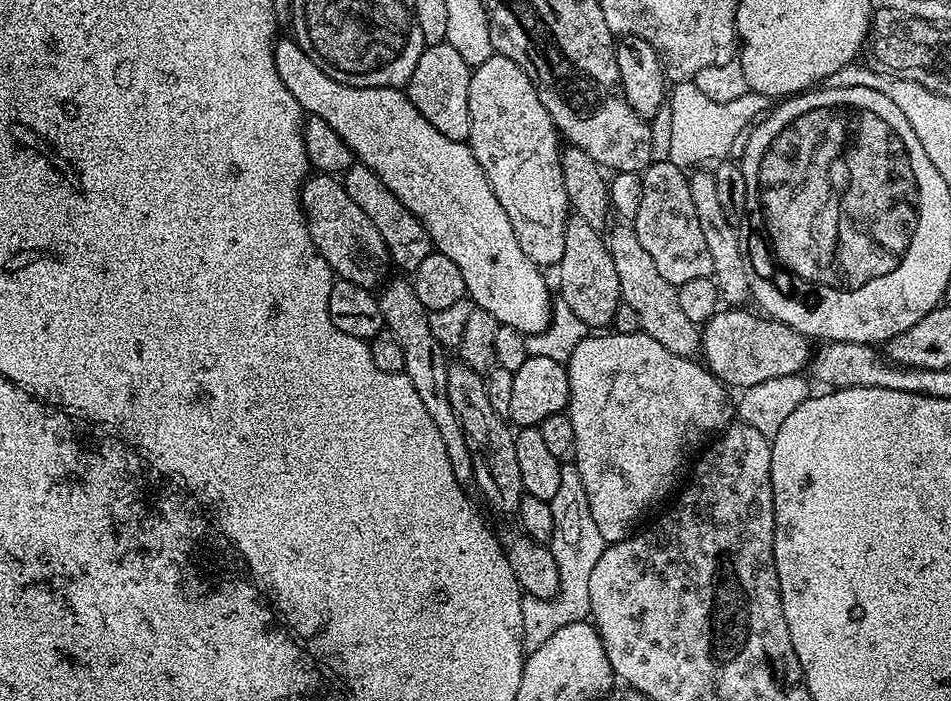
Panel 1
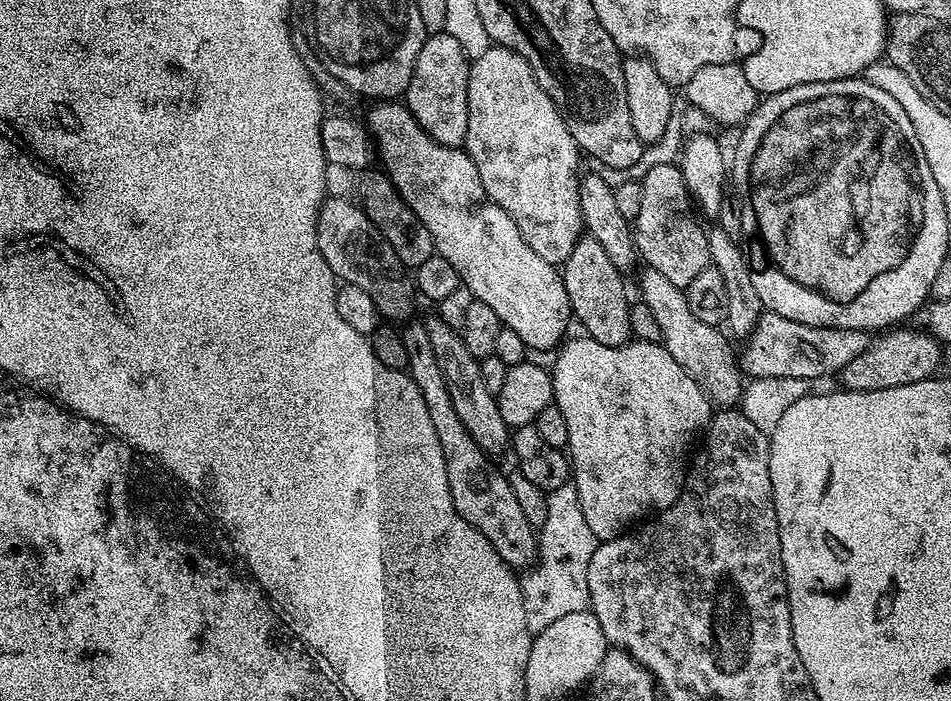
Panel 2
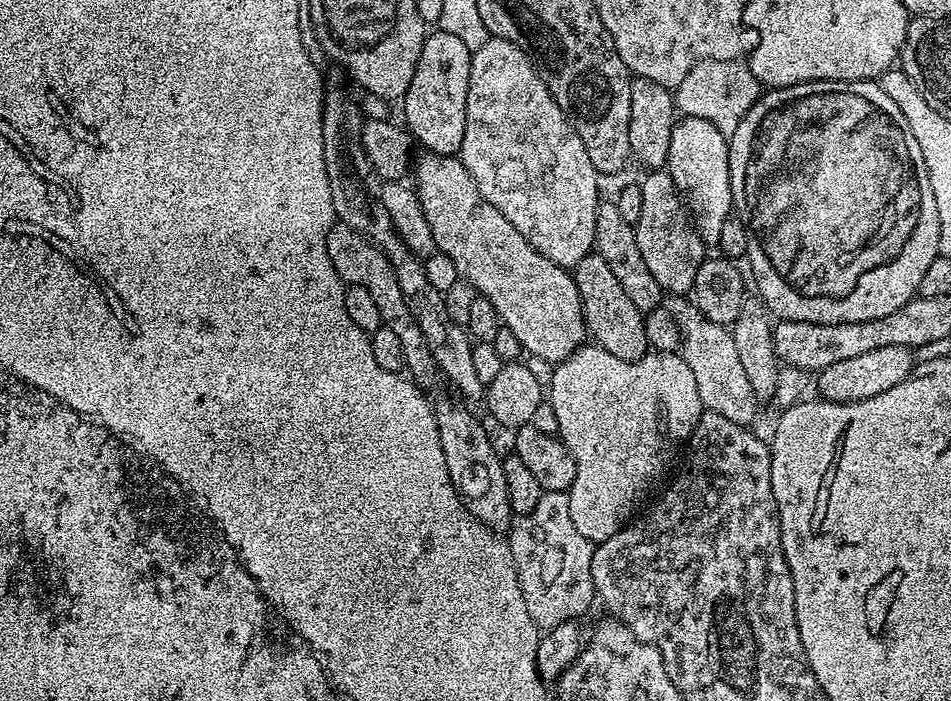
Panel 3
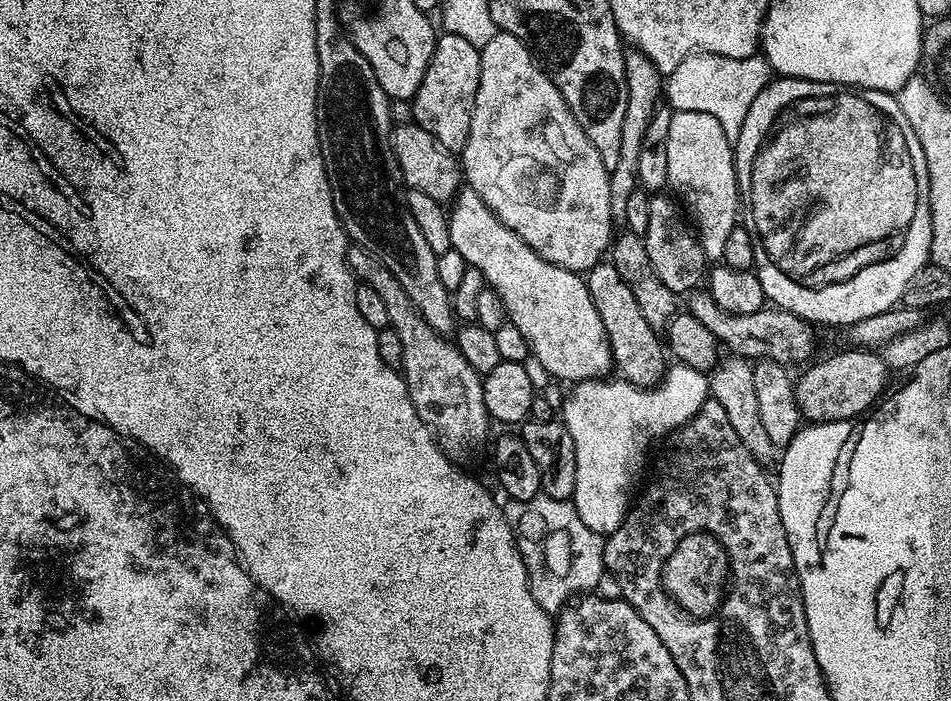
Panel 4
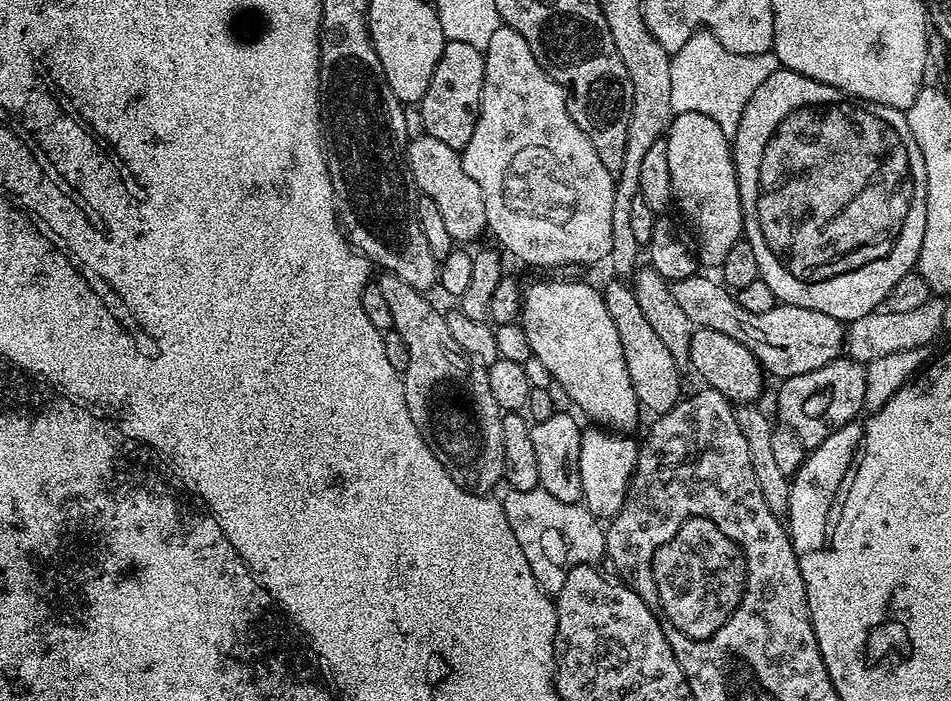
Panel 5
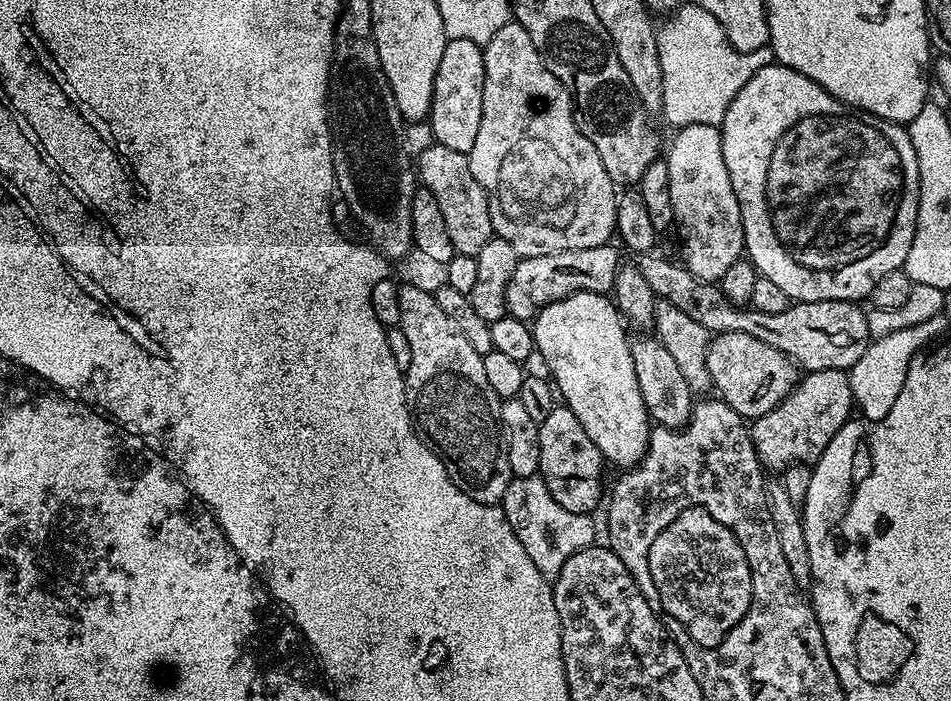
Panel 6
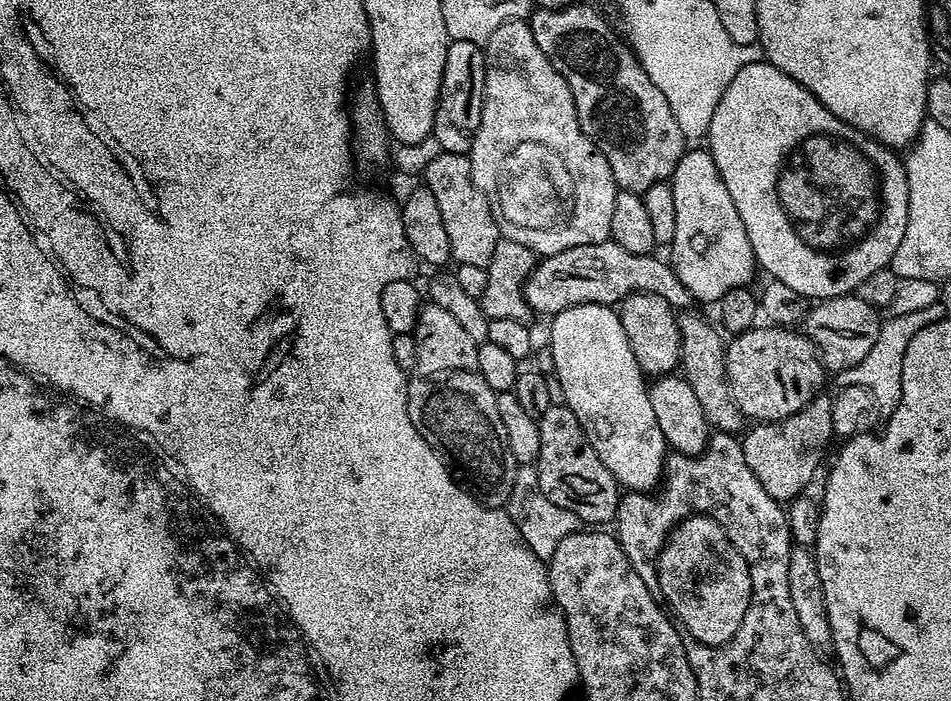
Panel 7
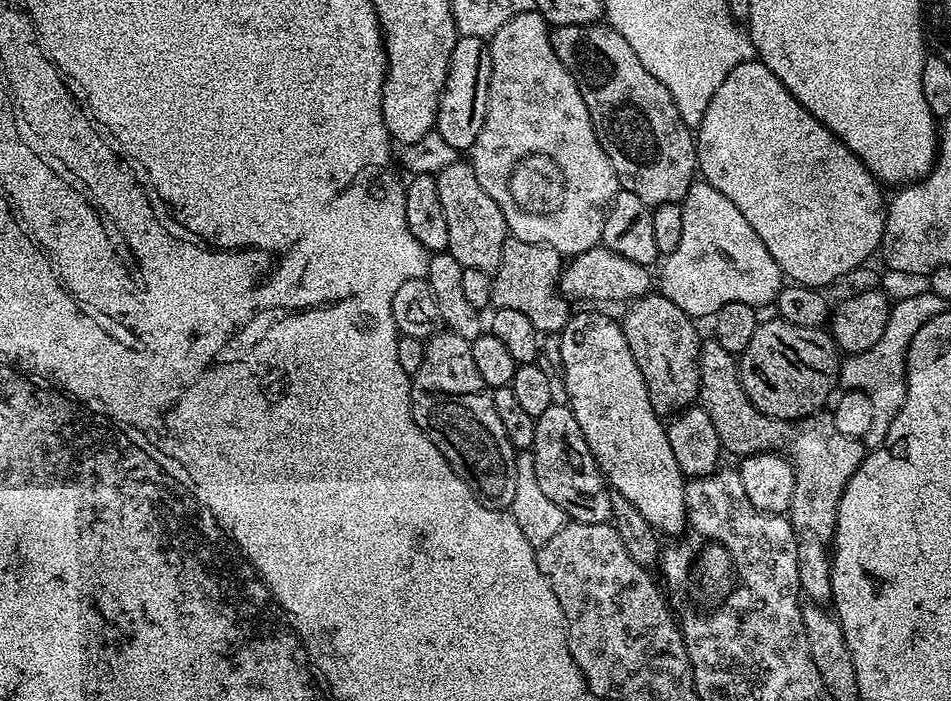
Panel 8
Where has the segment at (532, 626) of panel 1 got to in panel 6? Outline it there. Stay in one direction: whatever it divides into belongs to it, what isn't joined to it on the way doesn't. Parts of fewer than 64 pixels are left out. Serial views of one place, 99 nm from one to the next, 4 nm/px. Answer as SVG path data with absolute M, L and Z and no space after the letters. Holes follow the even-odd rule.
M539 474L530 478L514 478L510 486L506 486L502 507L514 534L518 534L518 542L526 546L526 554L530 554L534 566L538 566L546 577L556 577L562 566L566 566L566 558L570 558L570 554L578 554L578 550L591 548L597 543L593 517L558 506Z

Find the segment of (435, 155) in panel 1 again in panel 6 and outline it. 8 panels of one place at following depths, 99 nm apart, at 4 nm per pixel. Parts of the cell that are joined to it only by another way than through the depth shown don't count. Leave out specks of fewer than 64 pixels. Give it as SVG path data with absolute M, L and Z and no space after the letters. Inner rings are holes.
M579 292L578 294L570 294L558 302L550 302L550 306L543 308L531 321L530 327L532 330L532 337L536 343L536 352L538 353L538 356L541 356L541 358L544 359L544 364L548 367L549 373L547 372L547 375L550 377L551 383L554 385L555 391L558 393L563 407L574 410L574 418L578 418L578 422L582 422L582 430L586 430L586 434L590 434L590 442L594 442L594 446L598 446L600 455L604 457L609 465L617 464L617 469L620 470L636 467L648 449L650 417L646 410L646 402L642 402L642 390L638 390L638 378L634 378L634 358L630 358L630 336L627 336L627 334L624 333L626 324L622 319L620 312L616 309L615 303L613 303L607 295L598 292Z

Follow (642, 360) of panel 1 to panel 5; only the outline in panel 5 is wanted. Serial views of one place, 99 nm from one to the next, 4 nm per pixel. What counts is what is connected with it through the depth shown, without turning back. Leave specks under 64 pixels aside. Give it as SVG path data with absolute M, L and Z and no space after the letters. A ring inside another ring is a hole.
M600 426L585 427L580 433L582 503L597 518L611 518L618 514L618 510L622 510L628 483L632 481L632 472L636 468L638 451L637 441L632 441L630 437Z

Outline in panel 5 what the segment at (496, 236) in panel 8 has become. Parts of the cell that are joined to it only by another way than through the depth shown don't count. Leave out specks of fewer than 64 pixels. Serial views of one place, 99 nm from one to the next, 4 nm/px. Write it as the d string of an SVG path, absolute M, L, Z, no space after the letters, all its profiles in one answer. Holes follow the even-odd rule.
M425 134L409 139L407 157L412 181L416 183L419 195L430 198L430 202L438 206L452 241L460 246L468 246L471 240L485 235L488 219L482 186L478 186L478 182L466 174L463 155L457 149L446 146L446 142L438 142L438 138Z

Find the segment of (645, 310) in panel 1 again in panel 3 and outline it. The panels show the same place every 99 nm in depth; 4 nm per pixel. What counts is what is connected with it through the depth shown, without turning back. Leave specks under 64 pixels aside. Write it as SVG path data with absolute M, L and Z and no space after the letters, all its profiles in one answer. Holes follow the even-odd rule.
M669 295L666 307L680 325L682 355L694 374L694 382L698 382L698 398L702 398L705 409L722 414L722 418L730 418L735 424L755 425L758 397L746 379L746 370L738 359L731 331L725 325L710 322L710 318L703 316L695 303L684 296Z

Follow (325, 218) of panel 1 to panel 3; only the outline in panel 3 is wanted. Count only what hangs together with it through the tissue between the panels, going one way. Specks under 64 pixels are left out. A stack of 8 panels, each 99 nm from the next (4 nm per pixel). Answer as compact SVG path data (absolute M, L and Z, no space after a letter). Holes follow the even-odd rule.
M335 223L326 238L326 254L330 254L330 262L334 262L334 270L345 285L363 286L378 305L378 314L382 314L383 327L394 330L402 342L402 350L406 350L406 372L421 389L428 387L438 377L436 362L430 354L430 346L426 346L426 338L422 330L418 330L418 322L410 310L408 300L402 294L402 286L398 284L396 268L386 258L386 254L376 244L371 244L358 230L342 223Z

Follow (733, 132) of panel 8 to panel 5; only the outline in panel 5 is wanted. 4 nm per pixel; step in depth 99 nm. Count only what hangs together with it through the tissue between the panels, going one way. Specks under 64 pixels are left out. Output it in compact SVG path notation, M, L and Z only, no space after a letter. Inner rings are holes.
M782 66L770 74L770 78L766 78L766 82L754 90L754 98L746 102L746 110L742 110L742 122L738 122L734 137L734 159L744 211L744 236L750 246L754 246L760 279L766 282L766 286L770 286L770 290L774 290L779 303L818 310L822 314L830 314L830 318L851 322L877 311L887 301L898 278L915 269L916 259L922 250L922 234L926 234L926 162L914 134L910 134L908 117L901 109L858 100L834 86L806 78Z

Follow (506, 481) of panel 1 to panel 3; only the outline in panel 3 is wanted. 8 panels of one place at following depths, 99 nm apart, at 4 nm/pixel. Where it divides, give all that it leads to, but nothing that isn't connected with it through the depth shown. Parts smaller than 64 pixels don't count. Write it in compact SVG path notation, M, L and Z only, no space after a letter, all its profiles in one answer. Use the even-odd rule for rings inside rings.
M336 88L324 93L324 117L322 118L322 138L326 154L326 174L330 178L330 198L334 202L336 219L339 223L350 226L362 233L371 244L376 244L386 254L388 261L393 264L398 274L398 284L402 286L402 294L408 300L410 310L418 322L418 330L426 338L426 346L430 346L430 354L441 373L448 375L453 386L465 396L463 399L483 401L486 396L486 385L478 382L478 374L474 370L474 343L465 325L454 322L450 318L450 310L446 310L443 292L434 290L430 278L426 276L424 260L416 256L402 242L396 232L390 214L386 214L386 206L375 195L372 196L364 189L364 184L352 172L368 172L370 165L364 147L360 145L365 116L360 110L359 103L348 97L344 88Z

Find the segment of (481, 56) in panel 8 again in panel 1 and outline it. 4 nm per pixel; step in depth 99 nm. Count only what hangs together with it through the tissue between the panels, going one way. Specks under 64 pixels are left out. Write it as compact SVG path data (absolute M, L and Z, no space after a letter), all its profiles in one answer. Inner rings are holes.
M429 44L414 66L414 74L408 79L406 91L410 102L418 106L418 114L451 140L467 141L470 134L470 78L472 68L449 44Z

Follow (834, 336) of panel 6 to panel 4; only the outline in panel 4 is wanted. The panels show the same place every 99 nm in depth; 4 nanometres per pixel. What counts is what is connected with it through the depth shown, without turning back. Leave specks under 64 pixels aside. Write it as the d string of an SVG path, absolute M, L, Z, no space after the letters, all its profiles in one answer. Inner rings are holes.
M707 290L693 291L687 300L686 311L698 318L698 322L702 322L702 326L706 326L706 330L710 330L710 334L714 334L723 347L725 344L737 356L773 360L785 366L803 365L813 359L812 351L816 348L813 325L794 314L781 312L779 308L772 306L754 314L735 316L718 307Z

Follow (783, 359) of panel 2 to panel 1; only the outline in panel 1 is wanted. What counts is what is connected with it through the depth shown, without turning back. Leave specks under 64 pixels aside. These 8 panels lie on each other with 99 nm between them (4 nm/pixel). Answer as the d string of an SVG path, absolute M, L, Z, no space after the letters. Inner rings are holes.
M721 310L702 325L700 352L703 363L724 385L732 390L743 390L758 386L758 382L767 382L769 378L795 376L809 367L814 355L809 337L782 322L760 314L751 316L744 311L748 310Z

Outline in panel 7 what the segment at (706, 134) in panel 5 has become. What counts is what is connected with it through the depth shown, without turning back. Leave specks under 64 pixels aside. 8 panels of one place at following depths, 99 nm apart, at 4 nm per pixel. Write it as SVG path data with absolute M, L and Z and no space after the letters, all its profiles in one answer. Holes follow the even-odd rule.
M703 147L685 151L678 162L671 181L674 194L674 211L678 213L678 227L674 230L674 238L670 245L670 263L673 270L682 278L682 286L690 290L693 301L715 305L727 292L735 288L751 285L752 275L758 272L756 255L750 246L750 238L746 238L746 226L742 226L742 218L738 218L738 210L734 210L734 201L730 199L730 190L726 190L726 182L718 174L714 166L714 158Z

